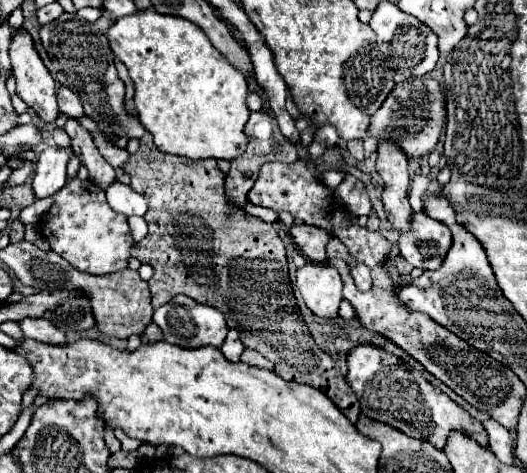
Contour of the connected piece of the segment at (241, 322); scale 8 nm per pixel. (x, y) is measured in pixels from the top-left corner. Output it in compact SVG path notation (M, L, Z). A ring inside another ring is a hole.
M145 133L145 135L141 137L141 147L139 147L139 151L133 153L133 155L129 157L129 161L123 165L123 169L125 169L125 173L131 175L131 187L133 187L137 193L141 193L141 195L145 197L147 205L149 205L149 209L147 209L147 213L145 213L145 221L149 223L149 233L147 233L147 237L145 237L143 241L139 241L135 247L131 247L131 255L133 255L135 259L139 259L141 263L149 263L149 265L155 269L155 275L149 279L149 289L151 289L151 295L153 295L153 307L159 307L159 305L171 301L171 297L175 297L177 293L189 295L189 297L193 297L193 299L199 301L199 303L215 305L217 309L223 311L225 321L227 321L229 327L237 327L237 329L249 331L249 333L241 333L241 341L243 341L243 345L245 345L245 347L253 347L253 349L259 351L263 357L267 357L267 359L275 365L275 373L277 373L279 377L289 379L289 381L297 381L297 383L307 383L307 385L311 385L311 387L319 389L321 393L325 393L325 395L327 395L327 397L329 397L329 399L331 399L331 401L333 401L333 403L347 415L349 421L355 423L357 417L359 417L359 401L357 401L355 393L349 391L351 387L347 385L345 377L341 375L337 363L335 363L327 353L323 353L323 351L317 347L317 343L313 341L313 337L311 337L311 333L309 333L309 329L307 329L307 325L305 325L305 321L303 321L303 317L301 317L301 313L299 313L297 301L295 301L295 297L293 297L293 289L291 289L291 285L289 285L287 259L285 259L285 245L283 245L281 237L277 235L277 231L275 231L275 227L273 227L271 223L265 223L265 221L261 221L259 217L253 217L253 215L245 213L243 209L239 209L239 207L235 207L235 205L229 203L229 199L225 197L225 175L219 171L217 161L215 161L215 159L199 159L199 161L191 161L191 159L179 157L179 155L163 153L163 151L159 151L159 149L153 145L153 137L151 137L149 133ZM213 293L225 293L227 299L221 301L223 297L219 297L219 301L211 303L211 301L213 301L213 299L211 299ZM237 297L247 301L249 311L239 311L239 305L233 305L233 301L237 301Z

